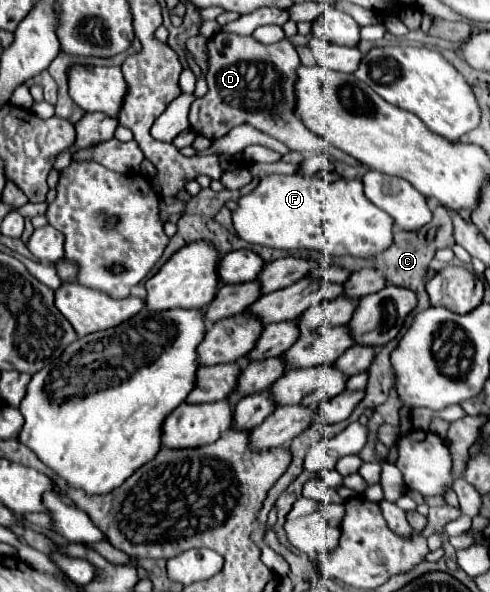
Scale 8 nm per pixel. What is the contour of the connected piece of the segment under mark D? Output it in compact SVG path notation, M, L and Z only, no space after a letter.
M220 31L210 39L208 49L210 49L210 71L206 75L208 93L204 97L196 99L190 107L190 129L196 135L202 135L212 141L212 139L224 137L232 127L246 123L282 143L286 143L292 151L324 151L328 157L338 159L346 165L360 165L356 159L352 159L344 151L330 147L328 143L324 143L324 139L320 139L312 131L308 131L300 123L300 119L294 115L294 101L296 101L294 83L296 83L296 69L300 67L300 59L298 59L294 45L286 37L282 41L264 45L264 43L256 41L254 37L242 37L242 35L232 35L232 33Z

